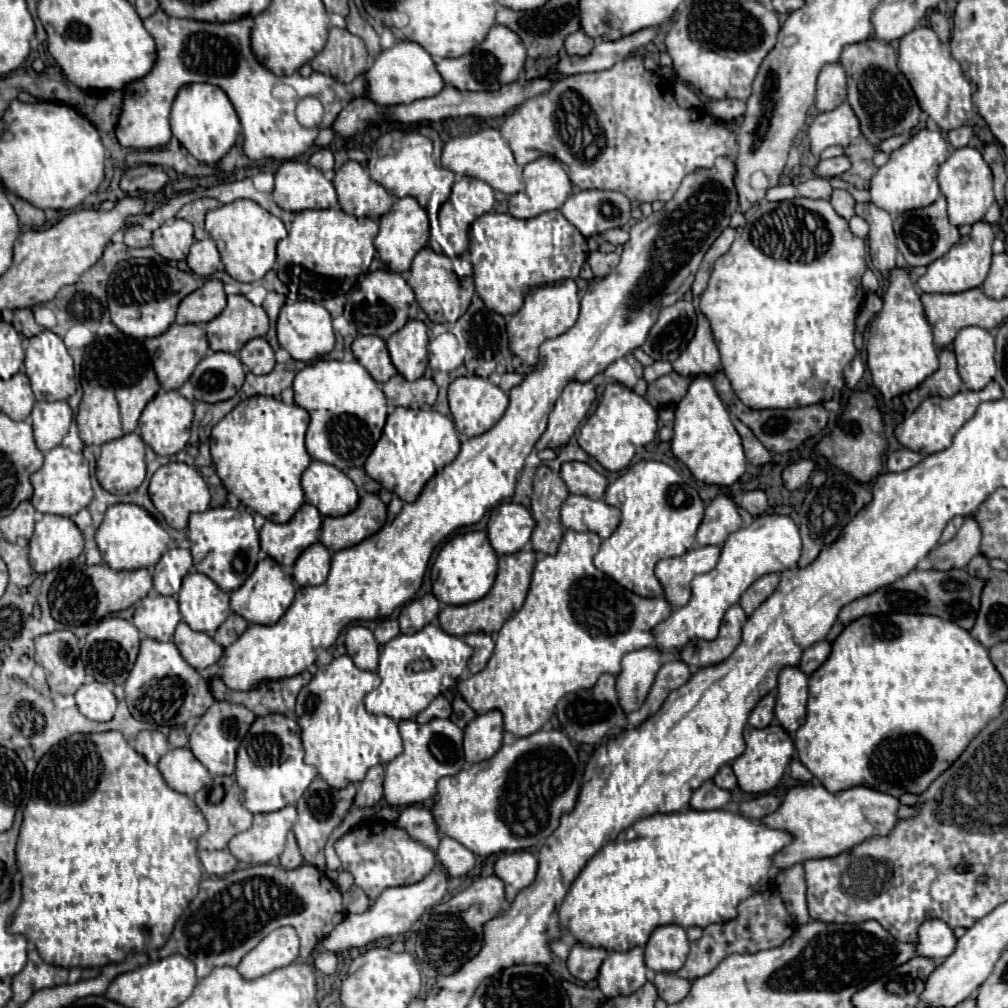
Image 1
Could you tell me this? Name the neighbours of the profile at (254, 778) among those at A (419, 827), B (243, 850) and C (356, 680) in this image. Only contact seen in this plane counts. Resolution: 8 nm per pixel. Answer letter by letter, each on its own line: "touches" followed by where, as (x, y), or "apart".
A: apart
B: touches (282, 807)
C: touches (304, 749)

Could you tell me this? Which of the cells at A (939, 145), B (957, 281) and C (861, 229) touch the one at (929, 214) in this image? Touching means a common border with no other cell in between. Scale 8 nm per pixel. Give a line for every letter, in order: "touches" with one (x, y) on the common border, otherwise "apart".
A: touches (917, 207)
B: touches (944, 254)
C: apart

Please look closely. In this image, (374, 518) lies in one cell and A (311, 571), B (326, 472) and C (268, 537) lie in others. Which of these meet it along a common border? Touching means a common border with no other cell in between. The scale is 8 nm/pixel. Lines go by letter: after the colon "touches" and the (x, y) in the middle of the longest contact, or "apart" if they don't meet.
A: touches (325, 547)
B: touches (339, 515)
C: touches (320, 529)

